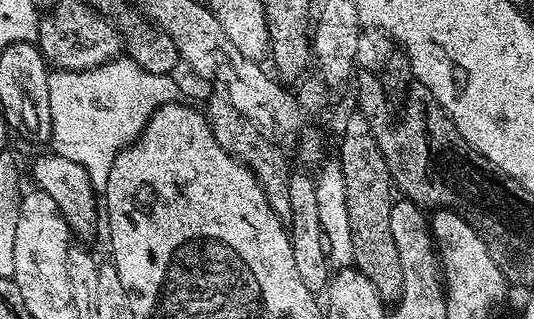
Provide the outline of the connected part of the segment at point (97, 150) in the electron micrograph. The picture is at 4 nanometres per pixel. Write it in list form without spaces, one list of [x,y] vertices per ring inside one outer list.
[[[121,56],[89,70],[57,70],[53,69],[48,76],[50,88],[50,120],[52,121],[51,149],[58,155],[80,164],[89,174],[92,185],[102,188],[110,176],[110,168],[121,150],[132,145],[144,125],[160,106],[173,101],[177,97],[173,79],[166,74],[151,74],[142,68],[133,58]]]

